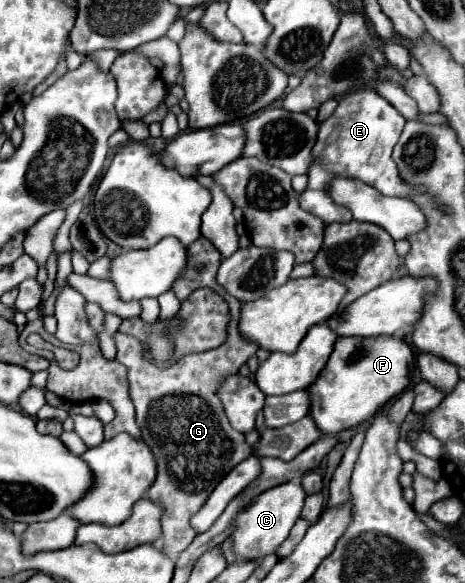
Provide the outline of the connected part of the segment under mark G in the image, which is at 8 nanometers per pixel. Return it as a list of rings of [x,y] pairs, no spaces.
[[[200,236],[188,246],[188,254],[188,270],[174,282],[172,292],[180,302],[198,288],[210,288],[220,294],[230,306],[226,342],[206,352],[186,354],[168,368],[158,368],[154,360],[144,358],[144,346],[138,338],[122,332],[114,334],[114,342],[118,346],[118,362],[128,368],[130,398],[136,406],[136,422],[142,430],[142,438],[150,444],[158,462],[158,476],[148,490],[148,498],[160,502],[166,508],[162,522],[162,548],[170,558],[176,558],[194,540],[196,532],[190,526],[190,516],[194,510],[200,510],[202,502],[216,488],[220,478],[228,474],[228,470],[252,454],[244,434],[232,430],[222,402],[216,396],[216,388],[224,378],[236,374],[240,366],[256,354],[258,348],[246,342],[238,332],[240,302],[216,282],[216,270],[222,262],[220,252],[210,240]]]

